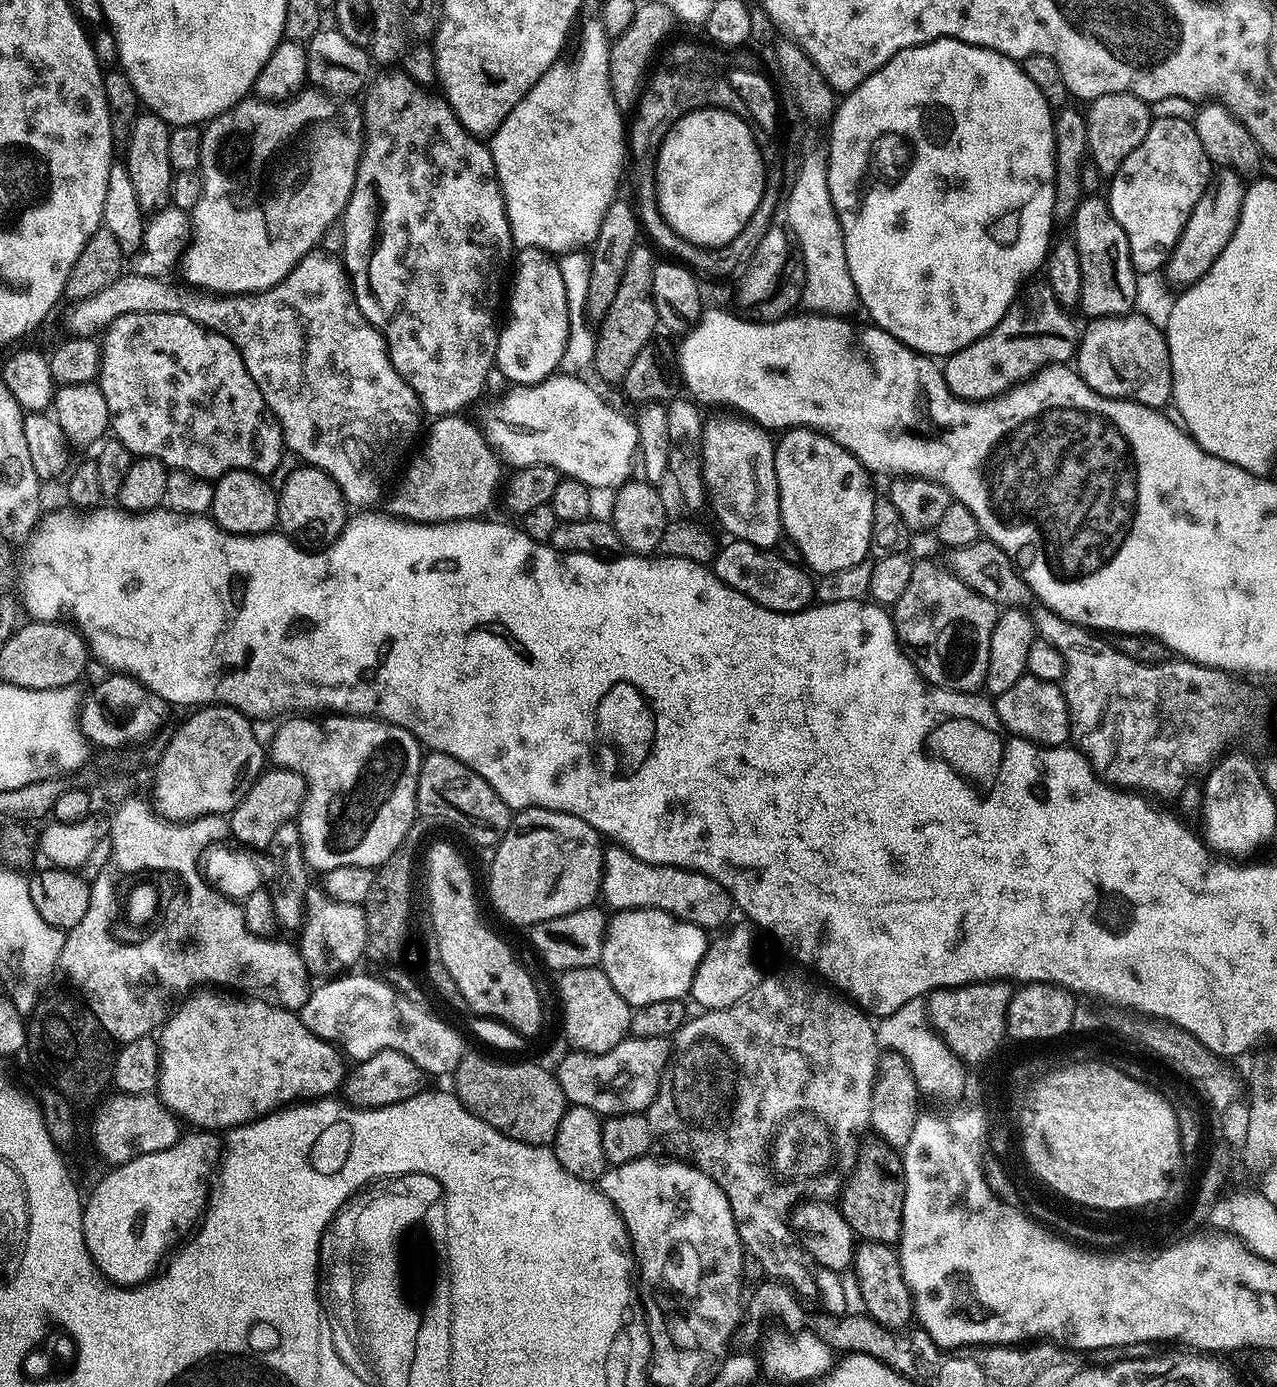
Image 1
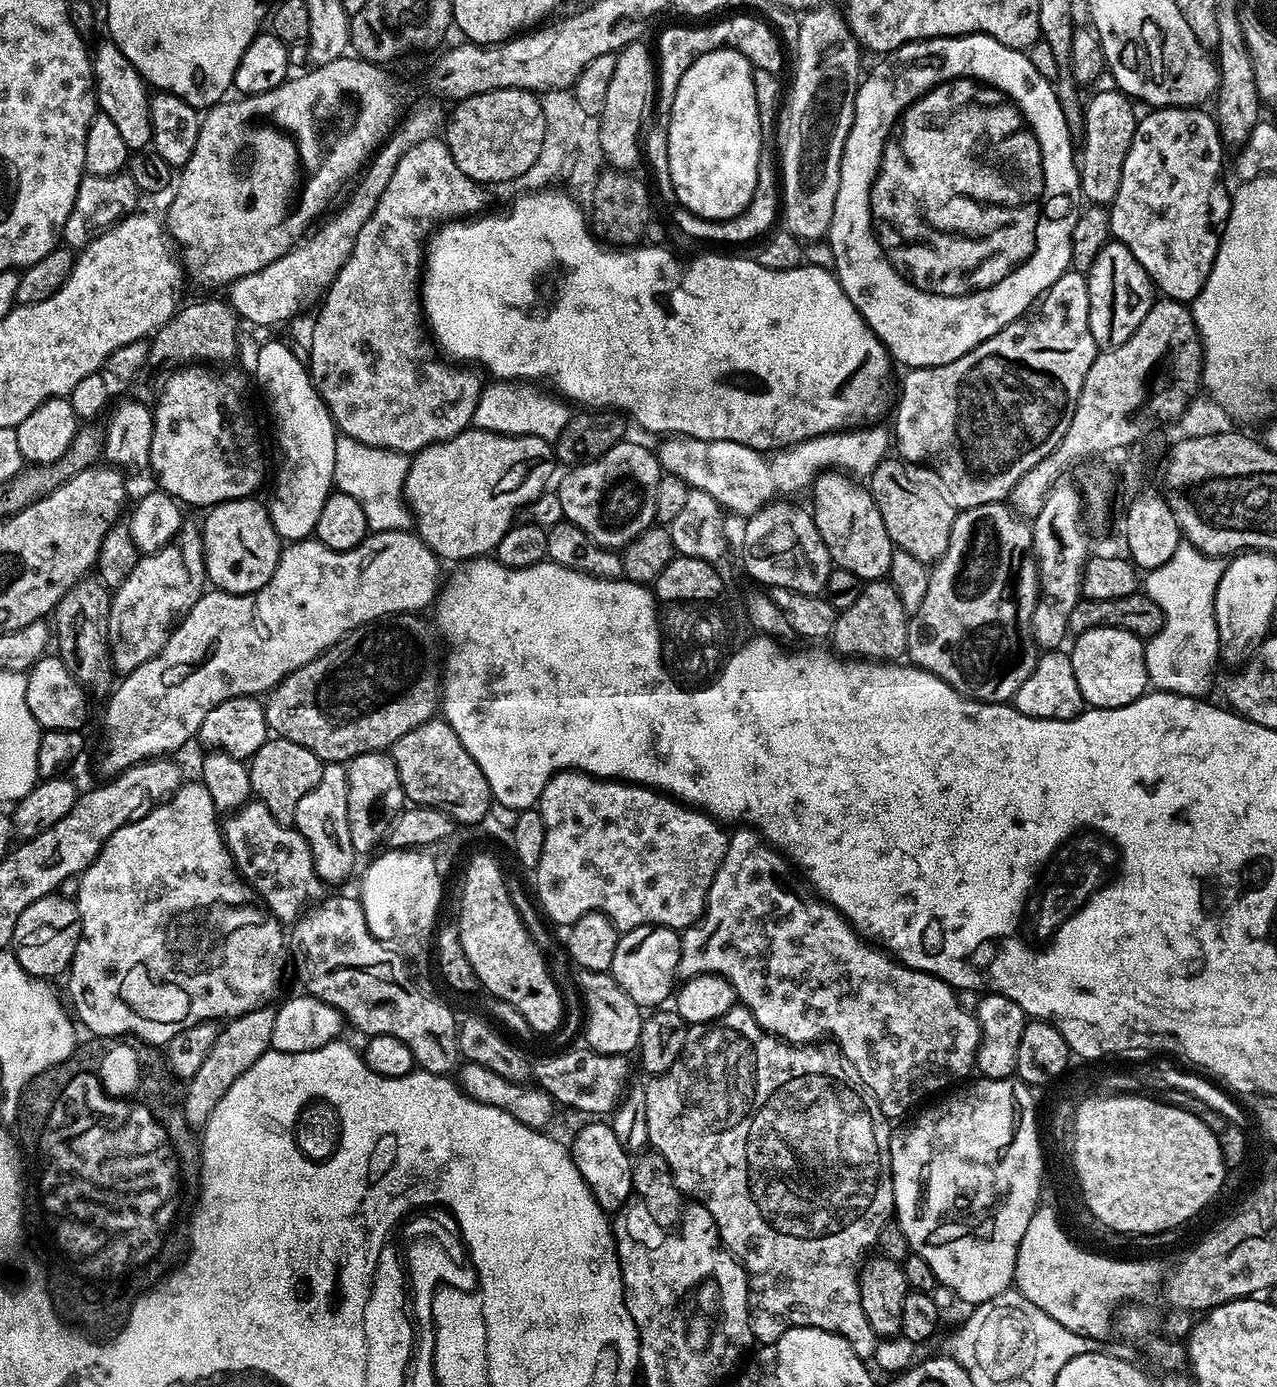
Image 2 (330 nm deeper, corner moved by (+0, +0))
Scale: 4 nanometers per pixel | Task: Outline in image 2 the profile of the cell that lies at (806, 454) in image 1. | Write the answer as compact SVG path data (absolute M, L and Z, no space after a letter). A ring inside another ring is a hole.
M821 472L810 489L810 511L833 565L845 568L860 582L867 582L887 577L894 545L886 534L886 526L882 526L882 514L878 514L871 491L860 484L863 483L859 479L843 472Z

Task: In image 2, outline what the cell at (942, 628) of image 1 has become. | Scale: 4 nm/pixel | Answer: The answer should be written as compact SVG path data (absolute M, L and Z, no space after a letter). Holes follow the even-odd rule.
M1007 503L983 504L957 511L946 554L930 568L930 587L908 622L907 659L942 678L953 690L983 704L1007 704L1036 669L1038 649L1032 639L1032 615L1040 596L1040 575L1032 550L1032 526Z

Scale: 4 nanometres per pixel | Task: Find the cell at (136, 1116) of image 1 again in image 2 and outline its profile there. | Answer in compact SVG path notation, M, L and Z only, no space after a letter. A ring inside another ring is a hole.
M265 1006L250 1010L250 1014L236 1016L221 1027L214 1046L210 1046L210 1054L206 1054L206 1062L202 1062L198 1074L194 1074L194 1078L186 1084L184 1109L193 1129L203 1129L222 1094L226 1094L238 1077L246 1074L246 1070L250 1070L250 1066L254 1066L254 1062L258 1062L258 1058L262 1058L262 1054L272 1048L275 1017L276 1008Z

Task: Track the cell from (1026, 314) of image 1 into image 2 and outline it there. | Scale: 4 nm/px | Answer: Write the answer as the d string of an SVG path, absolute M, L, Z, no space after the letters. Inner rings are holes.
M1061 271L1058 282L1035 306L998 334L986 338L986 342L974 346L974 350L962 354L962 358L933 368L909 368L903 373L900 401L896 404L895 455L912 466L929 464L940 475L939 483L952 487L950 499L957 509L1007 501L1018 478L1038 466L1062 442L1062 434L1074 418L1078 394L1082 394L1086 370L1090 370L1097 351L1094 334L1090 334L1087 275Z

